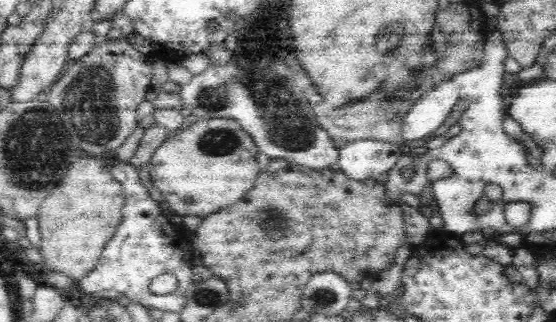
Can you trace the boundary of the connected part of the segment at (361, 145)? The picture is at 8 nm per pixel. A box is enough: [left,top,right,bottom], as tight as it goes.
[336,140,402,180]

